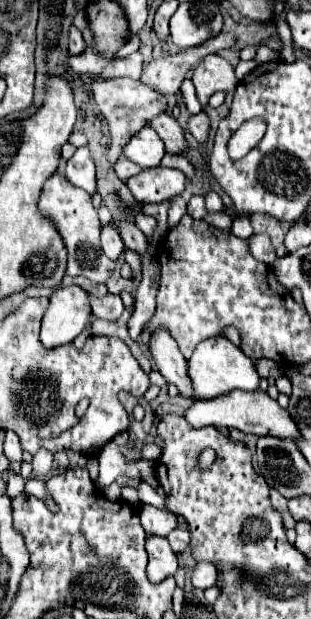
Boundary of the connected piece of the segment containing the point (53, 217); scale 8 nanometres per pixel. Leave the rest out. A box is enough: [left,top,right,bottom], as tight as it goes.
[39,172,117,282]

